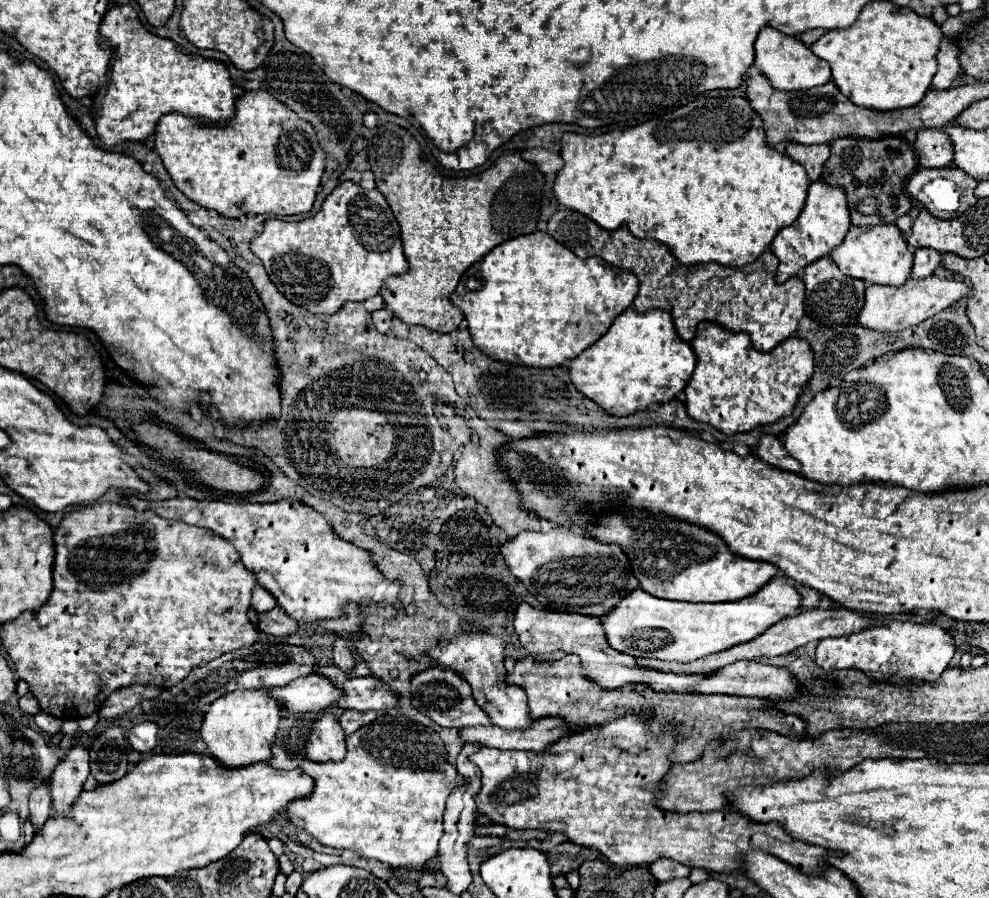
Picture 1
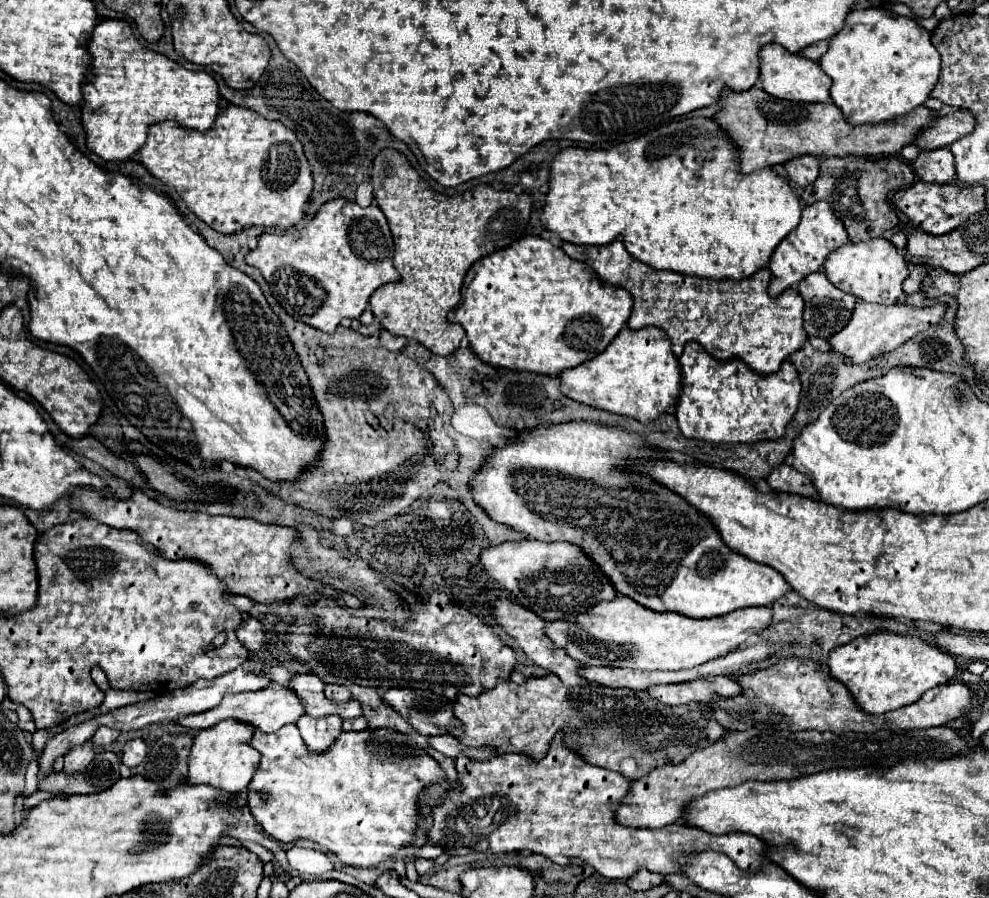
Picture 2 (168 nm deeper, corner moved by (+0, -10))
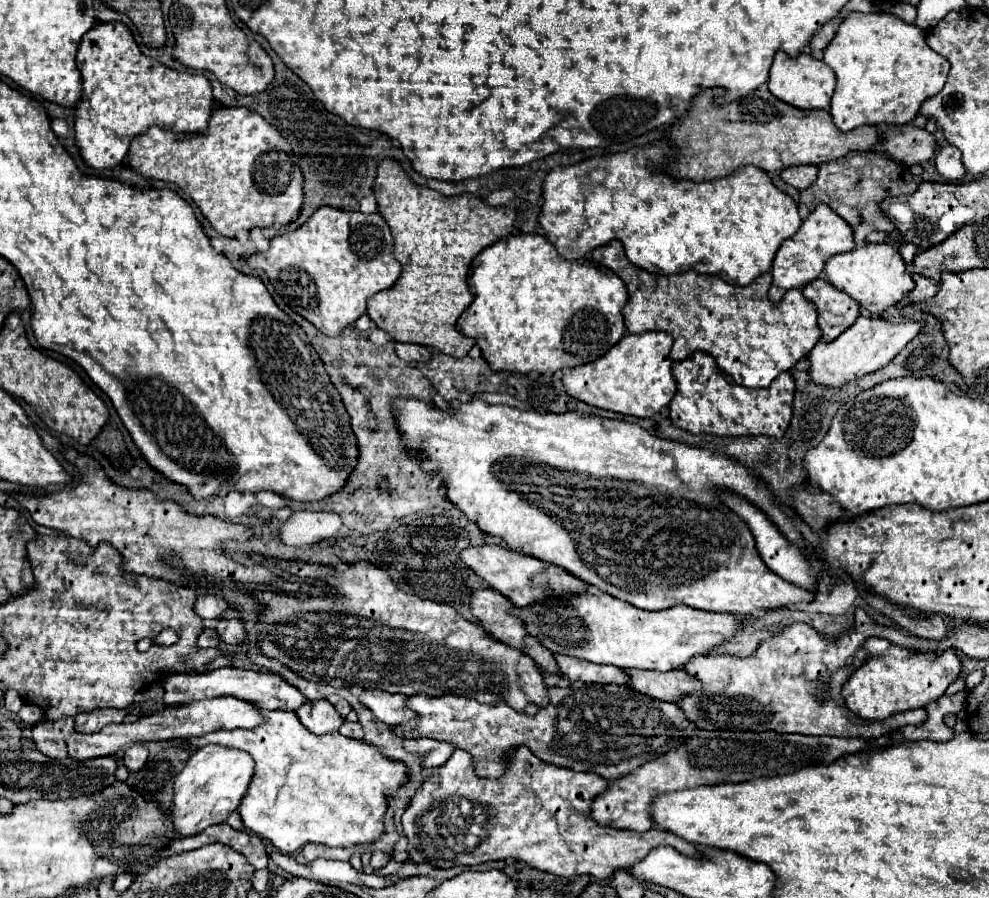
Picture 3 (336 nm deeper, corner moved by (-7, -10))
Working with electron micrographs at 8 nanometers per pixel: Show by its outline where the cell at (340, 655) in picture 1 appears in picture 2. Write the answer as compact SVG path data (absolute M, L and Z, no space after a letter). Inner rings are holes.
M327 684L323 688L325 696L335 702L335 704L341 704L341 702L349 702L351 700L351 694L349 694L349 688L347 686L339 686L339 684Z

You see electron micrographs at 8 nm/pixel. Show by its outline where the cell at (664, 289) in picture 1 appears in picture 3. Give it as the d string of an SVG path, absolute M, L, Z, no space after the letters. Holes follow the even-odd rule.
M612 240L610 244L592 250L590 256L594 262L600 262L600 258L602 258L600 266L610 268L624 280L624 284L628 288L628 304L624 308L624 320L626 320L628 332L642 334L647 331L664 330L664 332L672 334L674 344L671 353L686 353L676 354L674 360L684 360L686 356L690 356L696 350L708 352L712 356L716 354L718 366L728 376L732 376L732 380L740 386L746 386L746 388L768 386L782 372L790 370L798 362L798 358L806 356L822 336L822 332L816 324L816 306L812 302L808 302L800 290L788 290L778 304L768 300L768 290L772 284L770 272L758 276L748 288L732 286L718 276L700 276L698 272L680 272L680 274L672 274L672 276L658 276L658 274L650 274L650 272L644 272L642 268L634 266L626 258L624 246L620 240Z

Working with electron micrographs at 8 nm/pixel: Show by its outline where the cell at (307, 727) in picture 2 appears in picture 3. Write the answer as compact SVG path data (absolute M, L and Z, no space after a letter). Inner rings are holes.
M310 700L300 710L296 710L300 722L312 732L312 734L328 734L332 730L338 730L344 720L336 712L336 708L328 700Z

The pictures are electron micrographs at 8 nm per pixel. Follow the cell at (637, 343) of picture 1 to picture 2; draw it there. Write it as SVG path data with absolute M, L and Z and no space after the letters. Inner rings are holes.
M655 326L637 332L623 328L597 358L561 374L561 392L571 400L613 414L631 416L639 422L651 422L667 412L667 408L675 406L681 394L679 390L679 364L671 352L669 336Z

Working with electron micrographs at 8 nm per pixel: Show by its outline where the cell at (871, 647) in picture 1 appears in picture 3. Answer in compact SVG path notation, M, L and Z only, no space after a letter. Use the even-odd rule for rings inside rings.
M868 638L862 648L868 656L846 680L842 696L846 706L866 720L884 720L898 712L922 708L928 702L938 700L962 672L960 658L954 650L944 650L942 654L916 652L884 638Z

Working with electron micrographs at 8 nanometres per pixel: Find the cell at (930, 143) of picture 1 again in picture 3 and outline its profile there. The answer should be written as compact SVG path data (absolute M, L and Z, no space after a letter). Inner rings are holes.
M946 144L938 150L936 154L936 172L944 178L944 180L960 180L966 170L964 170L964 164L962 164L962 154L960 150L956 150L956 146L952 144Z

